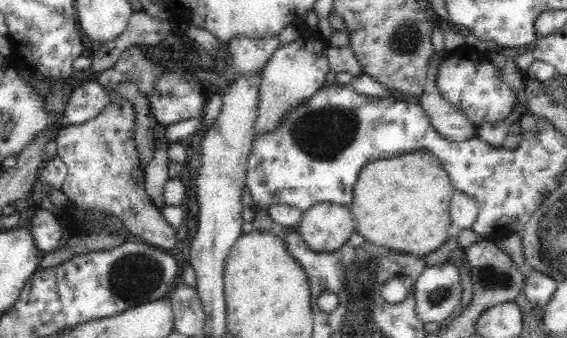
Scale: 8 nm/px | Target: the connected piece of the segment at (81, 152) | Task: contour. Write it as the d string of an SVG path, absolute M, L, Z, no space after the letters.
M116 62L112 68L98 76L98 83L110 96L104 111L84 124L62 128L55 141L58 145L57 156L67 167L67 178L60 188L66 194L66 198L70 198L82 208L103 211L103 214L112 214L122 219L123 228L126 228L127 233L144 239L144 243L160 249L174 250L179 243L177 232L150 201L150 195L144 187L145 168L138 151L139 114L135 102L116 93L120 84L129 83L136 85L137 92L142 96L152 94L154 97L156 80L162 76L166 76L164 68L152 66L150 62Z

